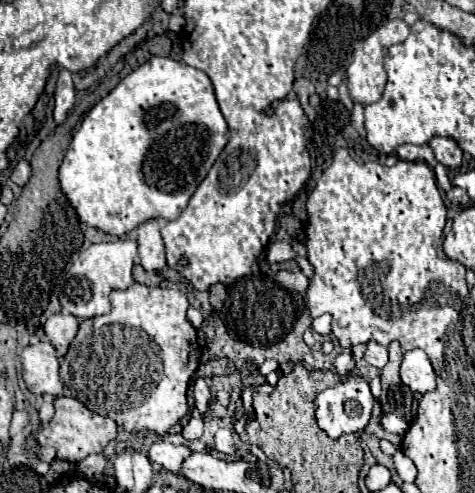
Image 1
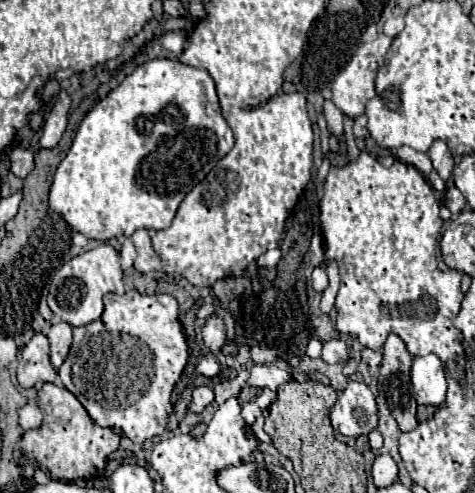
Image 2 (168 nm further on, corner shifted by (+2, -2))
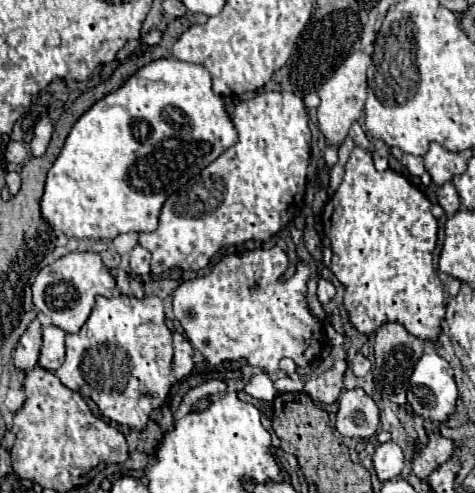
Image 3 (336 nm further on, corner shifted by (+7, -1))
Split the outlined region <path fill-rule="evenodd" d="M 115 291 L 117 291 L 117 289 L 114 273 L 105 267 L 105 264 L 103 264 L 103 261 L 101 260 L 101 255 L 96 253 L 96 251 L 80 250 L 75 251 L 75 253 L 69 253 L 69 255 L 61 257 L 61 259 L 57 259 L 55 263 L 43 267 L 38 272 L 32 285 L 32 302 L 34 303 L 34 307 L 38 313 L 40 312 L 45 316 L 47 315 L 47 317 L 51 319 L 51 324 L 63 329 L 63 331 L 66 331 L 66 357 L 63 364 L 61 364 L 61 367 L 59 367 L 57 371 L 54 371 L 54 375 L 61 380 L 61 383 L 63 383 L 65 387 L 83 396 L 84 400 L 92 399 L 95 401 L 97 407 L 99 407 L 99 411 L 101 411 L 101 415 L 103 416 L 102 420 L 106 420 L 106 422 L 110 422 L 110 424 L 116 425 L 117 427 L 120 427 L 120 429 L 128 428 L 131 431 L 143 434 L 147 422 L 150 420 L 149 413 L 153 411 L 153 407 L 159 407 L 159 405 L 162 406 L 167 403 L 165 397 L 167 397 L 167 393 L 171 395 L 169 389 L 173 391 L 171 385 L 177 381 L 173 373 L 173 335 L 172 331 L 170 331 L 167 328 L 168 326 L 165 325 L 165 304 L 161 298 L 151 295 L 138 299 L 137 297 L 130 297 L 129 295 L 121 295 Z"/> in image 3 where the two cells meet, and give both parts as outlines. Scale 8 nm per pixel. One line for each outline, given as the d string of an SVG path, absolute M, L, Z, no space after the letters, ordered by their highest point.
M80 250L57 259L38 272L32 285L32 302L38 313L51 319L51 324L63 329L66 334L78 333L91 316L96 297L112 297L115 291L114 273L105 267L101 255L96 251Z
M115 292L112 297L96 297L96 305L93 307L93 311L91 312L91 316L85 322L85 325L81 327L81 330L78 333L68 333L66 334L66 357L61 364L61 367L54 371L54 375L57 376L61 380L61 383L65 385L71 391L79 393L83 396L83 399L92 399L97 403L97 407L99 407L99 411L101 411L101 415L103 416L102 420L106 420L106 422L110 422L112 425L116 425L117 427L128 428L131 431L138 432L140 434L144 433L144 430L147 426L147 422L150 420L149 413L153 411L153 407L159 407L159 405L163 405L167 403L165 397L167 397L167 393L171 395L169 389L173 391L171 385L177 381L175 379L175 375L173 373L173 335L172 331L170 331L167 327L165 319L165 304L161 298L156 297L155 295L145 296L142 299L138 299L137 297L130 297L129 295L121 295Z

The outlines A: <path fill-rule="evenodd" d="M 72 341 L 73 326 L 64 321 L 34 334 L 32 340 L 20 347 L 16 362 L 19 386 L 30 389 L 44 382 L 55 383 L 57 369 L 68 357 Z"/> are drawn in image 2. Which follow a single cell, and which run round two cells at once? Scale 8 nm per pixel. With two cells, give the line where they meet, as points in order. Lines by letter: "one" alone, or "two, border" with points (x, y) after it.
A: two, border (44, 331), (48, 340), (49, 360), (56, 369)

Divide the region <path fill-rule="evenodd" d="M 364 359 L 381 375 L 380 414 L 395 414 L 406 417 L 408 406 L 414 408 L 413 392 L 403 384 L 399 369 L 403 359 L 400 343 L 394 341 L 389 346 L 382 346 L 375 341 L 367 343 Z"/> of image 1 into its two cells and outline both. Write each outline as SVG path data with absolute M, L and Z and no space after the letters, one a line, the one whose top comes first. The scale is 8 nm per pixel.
M370 341L367 343L367 348L364 352L364 359L370 366L373 366L373 369L380 372L389 361L388 347L382 346L382 344L375 341Z
M394 341L389 344L389 361L380 371L382 389L380 394L380 414L395 414L395 416L406 417L408 406L414 408L415 402L413 392L403 384L400 379L399 369L403 359L403 351L400 343Z

